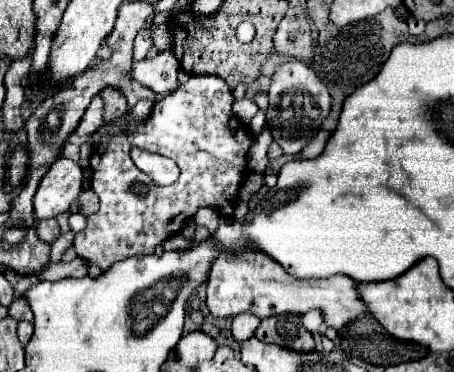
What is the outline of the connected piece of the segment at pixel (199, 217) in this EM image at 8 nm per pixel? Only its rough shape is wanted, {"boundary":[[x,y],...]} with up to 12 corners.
{"boundary":[[199,209],[197,225],[207,227],[211,235],[217,231],[219,217],[211,209]]}

